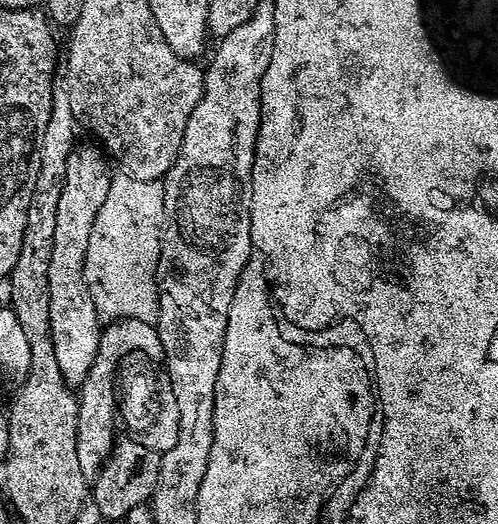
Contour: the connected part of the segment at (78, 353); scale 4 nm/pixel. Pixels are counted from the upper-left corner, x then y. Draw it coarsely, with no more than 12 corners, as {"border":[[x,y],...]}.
{"border":[[104,149],[69,156],[49,262],[49,330],[65,382],[97,358],[89,234],[109,195]]}

